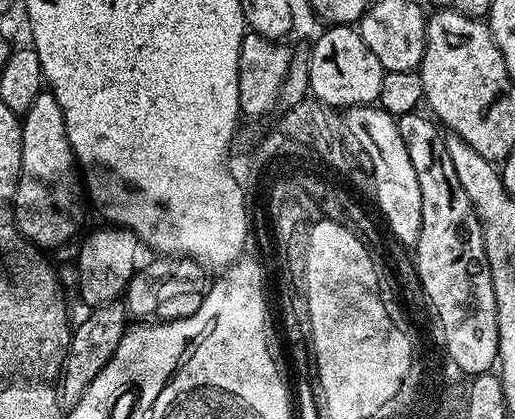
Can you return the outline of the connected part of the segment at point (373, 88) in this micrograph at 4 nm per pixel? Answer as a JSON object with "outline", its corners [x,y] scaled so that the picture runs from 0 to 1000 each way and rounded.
{"outline":[[[645,60],[604,105],[598,122],[598,215],[604,234],[643,260],[711,255],[738,234],[746,158],[703,98],[697,72],[683,60]]]}

